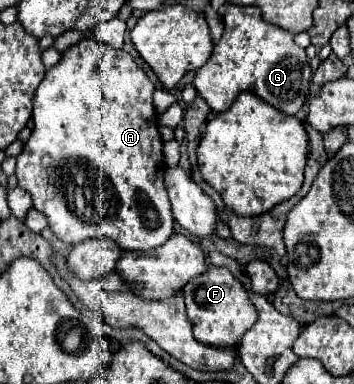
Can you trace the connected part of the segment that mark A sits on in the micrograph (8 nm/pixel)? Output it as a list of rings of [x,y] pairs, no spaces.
[[[89,37],[83,39],[79,45],[69,47],[67,51],[61,53],[61,61],[51,67],[43,81],[39,83],[35,97],[33,97],[33,133],[29,137],[29,141],[25,143],[23,153],[17,157],[17,179],[19,179],[19,187],[25,189],[27,193],[31,193],[33,197],[33,205],[37,211],[45,213],[49,219],[49,229],[63,239],[69,245],[77,245],[85,239],[91,237],[107,237],[111,241],[115,241],[121,249],[129,251],[129,249],[137,249],[137,251],[147,251],[147,249],[155,249],[161,247],[171,235],[173,235],[173,213],[171,213],[171,205],[169,205],[169,197],[167,197],[167,189],[163,183],[163,169],[157,169],[163,163],[163,139],[159,135],[159,127],[157,127],[157,113],[155,107],[151,103],[153,97],[153,83],[149,81],[149,77],[143,73],[143,69],[131,59],[129,53],[125,53],[123,49],[111,49],[107,45],[103,45],[97,37]]]

